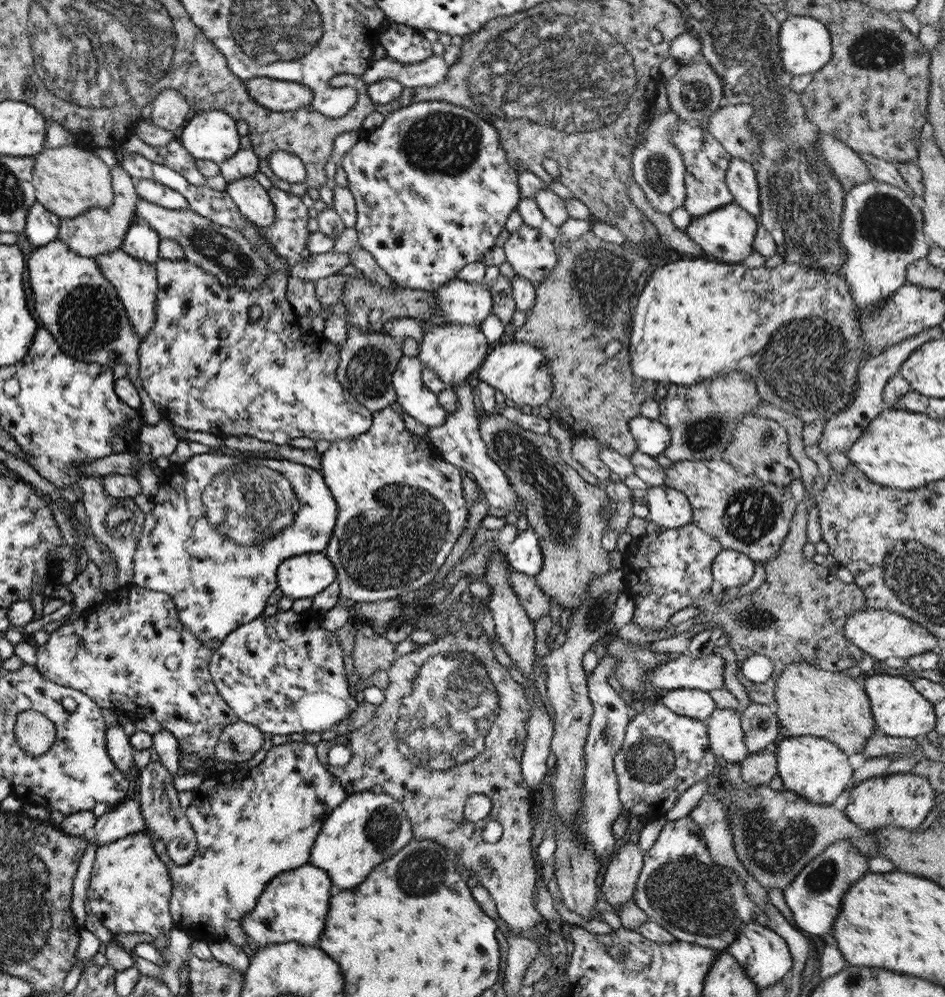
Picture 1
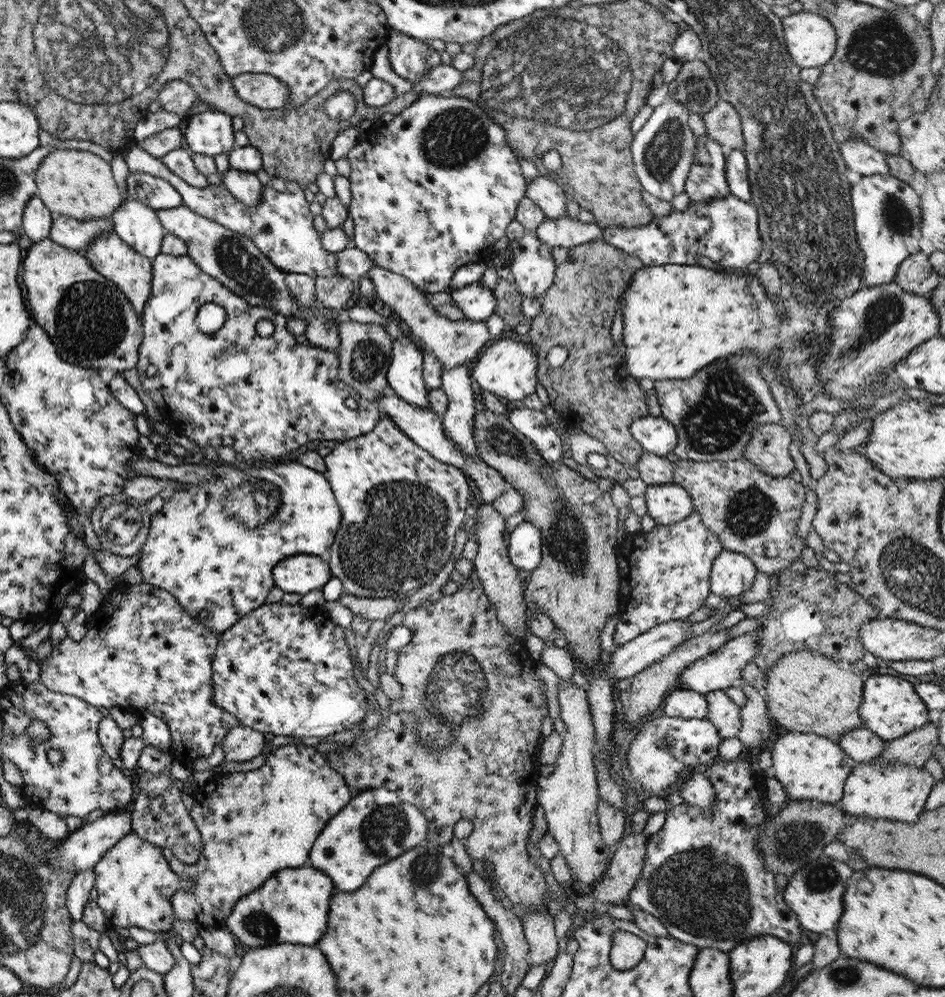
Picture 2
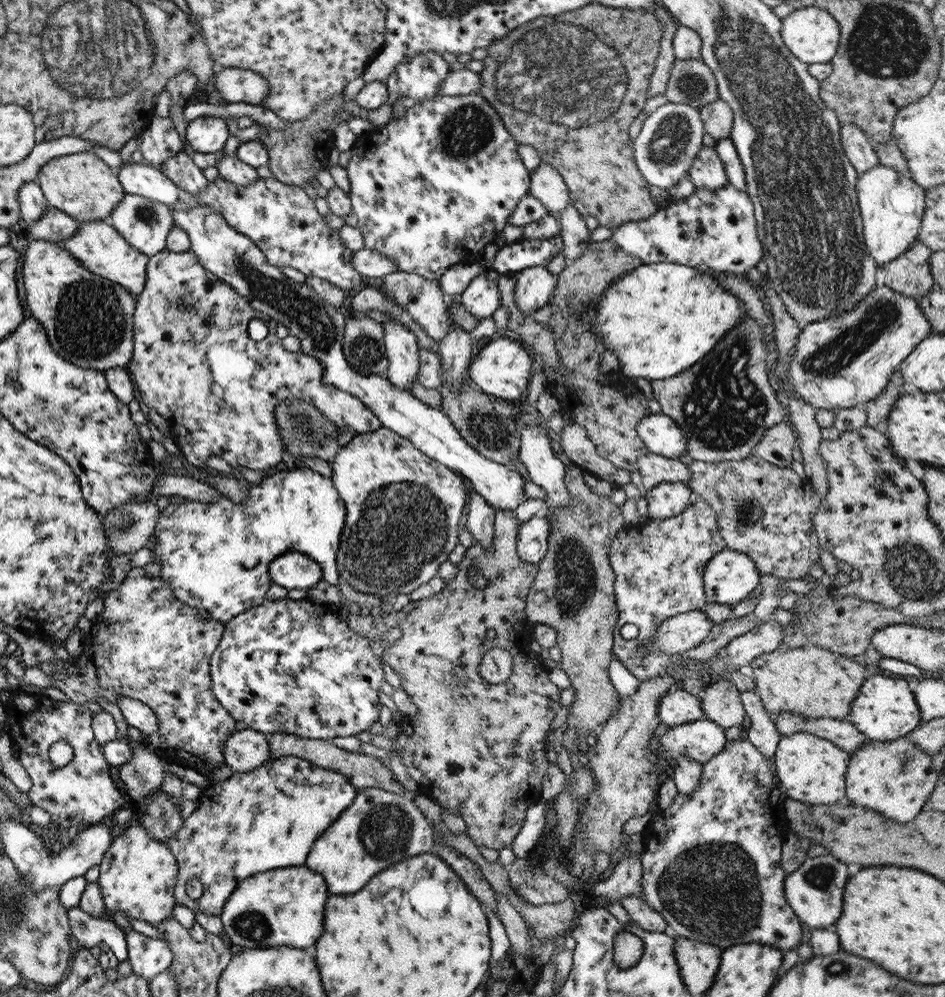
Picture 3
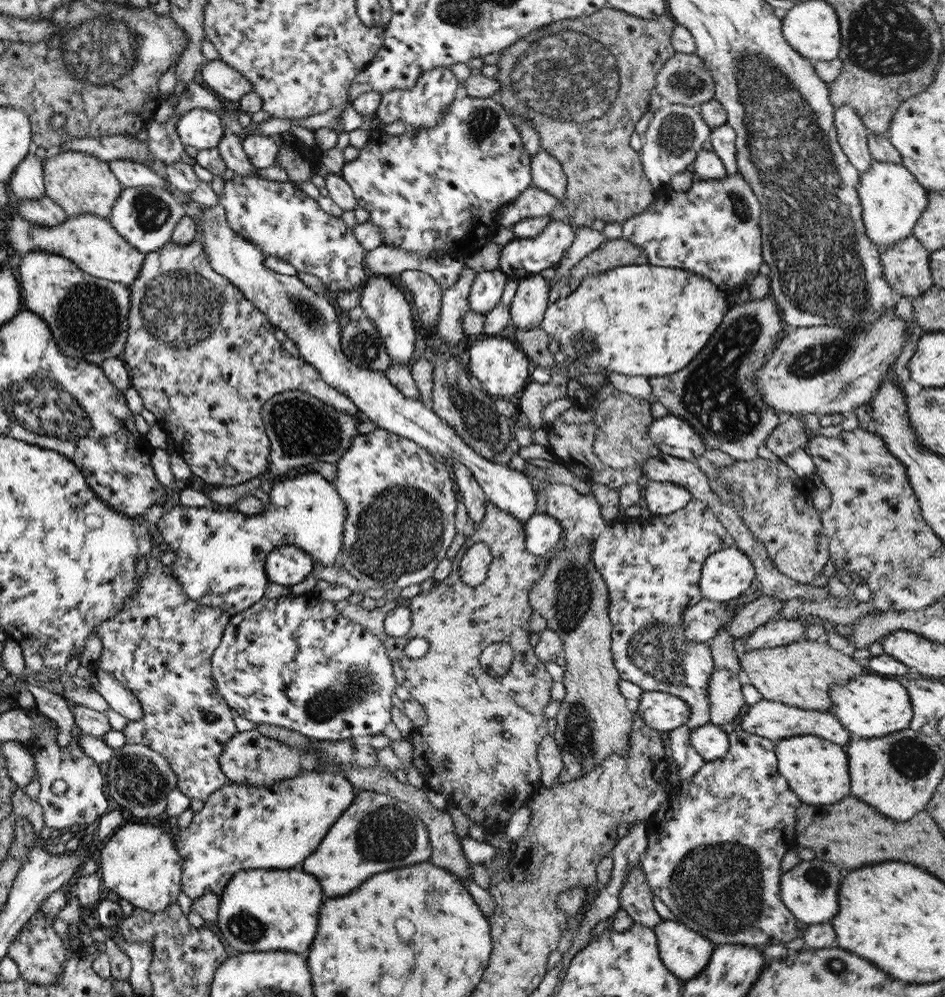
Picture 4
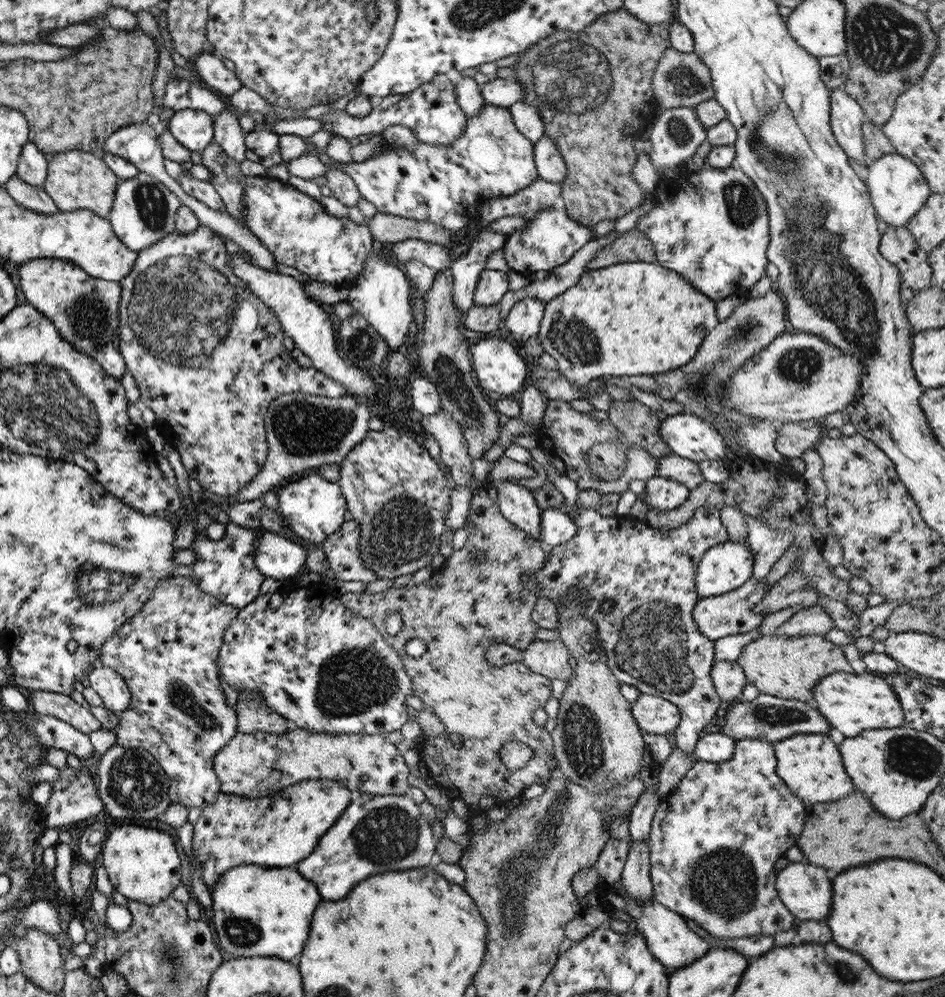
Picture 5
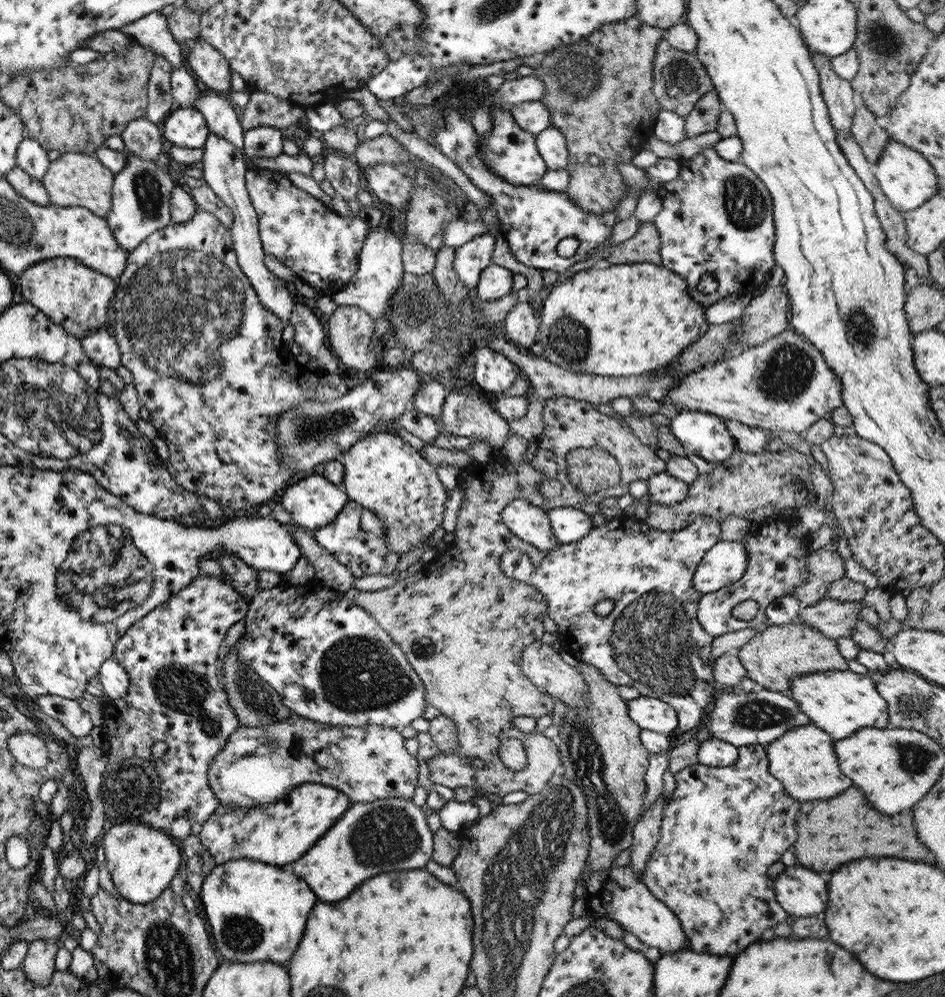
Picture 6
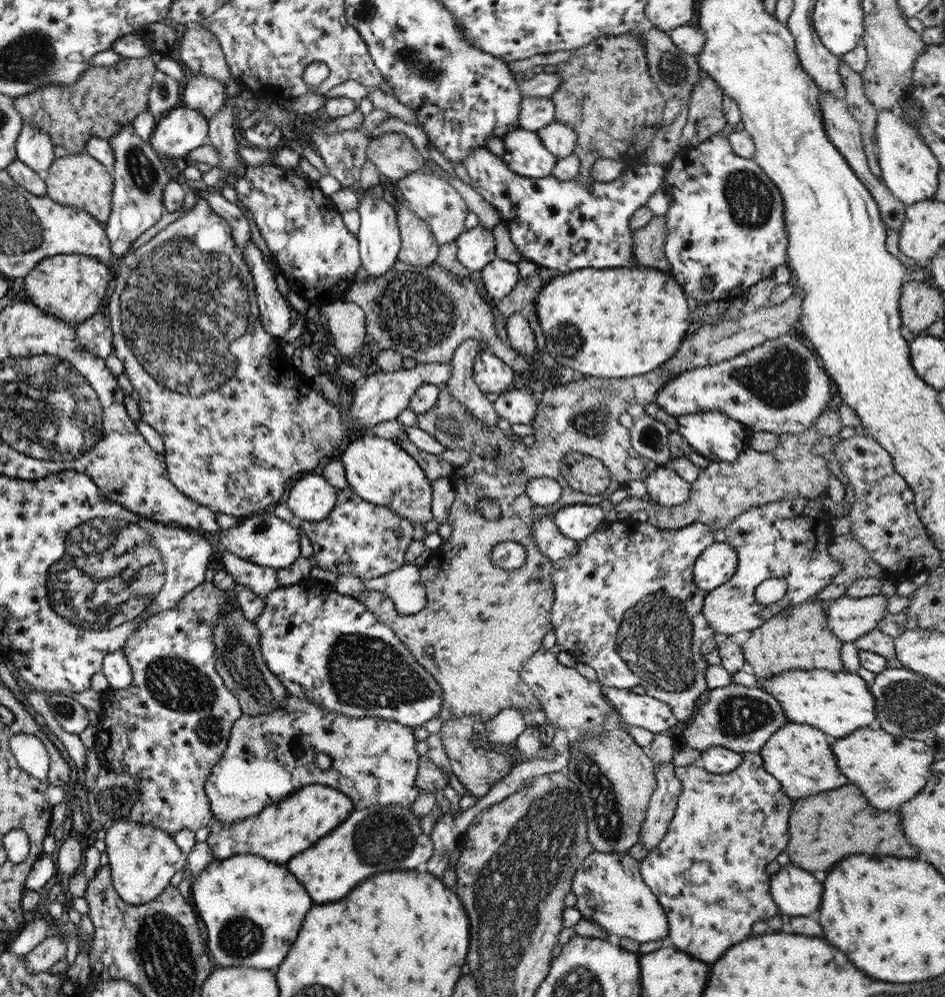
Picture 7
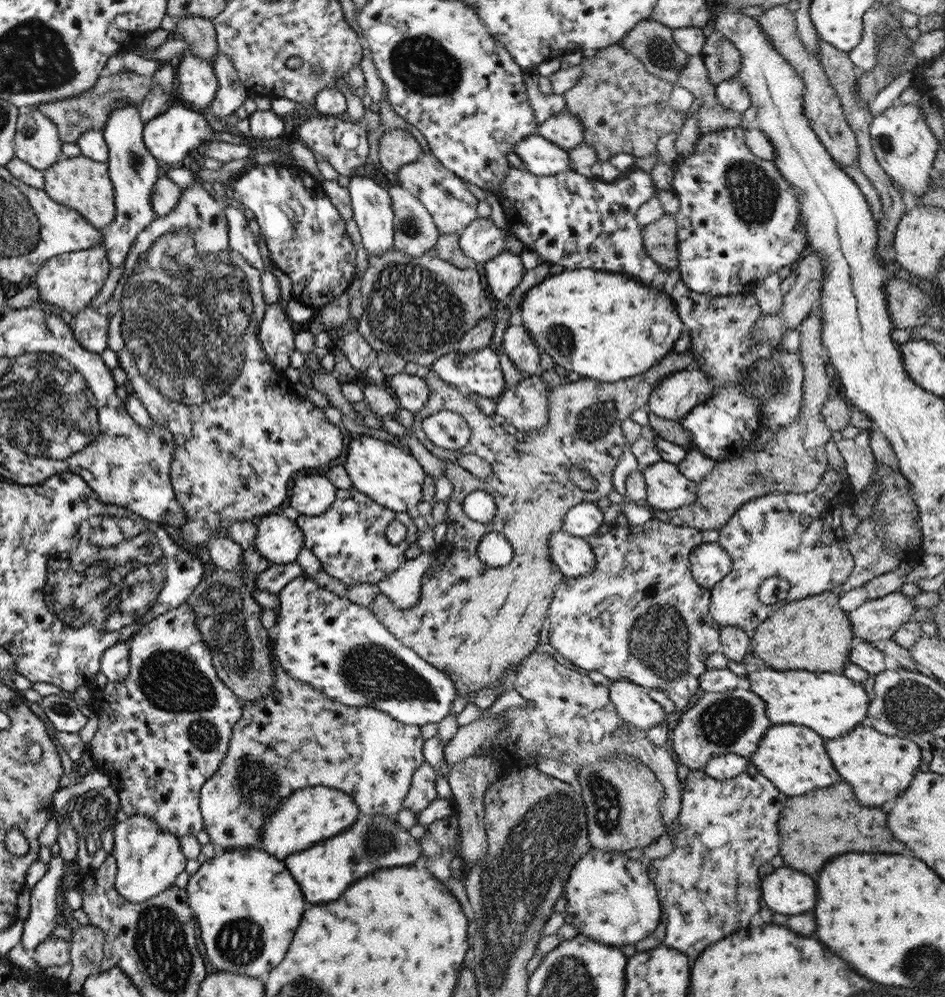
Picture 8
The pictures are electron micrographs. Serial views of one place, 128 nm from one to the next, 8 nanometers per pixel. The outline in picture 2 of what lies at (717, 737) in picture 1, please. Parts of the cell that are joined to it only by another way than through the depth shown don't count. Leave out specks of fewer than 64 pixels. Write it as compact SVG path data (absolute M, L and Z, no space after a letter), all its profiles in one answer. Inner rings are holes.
M722 690L706 692L704 697L707 701L705 718L714 724L720 740L735 737L741 726L740 708Z

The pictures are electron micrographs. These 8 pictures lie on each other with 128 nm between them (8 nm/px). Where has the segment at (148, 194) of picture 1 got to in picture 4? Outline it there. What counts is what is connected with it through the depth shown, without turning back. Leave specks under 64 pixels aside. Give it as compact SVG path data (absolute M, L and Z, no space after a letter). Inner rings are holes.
M115 159L107 163L109 170L122 188L148 186L166 190L162 173L155 172L146 167L146 165L121 159Z

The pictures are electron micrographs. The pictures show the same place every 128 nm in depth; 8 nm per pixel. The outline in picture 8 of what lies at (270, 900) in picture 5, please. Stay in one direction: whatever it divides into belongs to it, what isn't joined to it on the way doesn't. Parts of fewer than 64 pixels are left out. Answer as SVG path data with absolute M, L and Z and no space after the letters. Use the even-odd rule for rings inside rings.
M232 848L221 856L202 862L197 871L189 875L184 890L188 907L192 910L201 932L199 938L204 944L205 958L215 972L244 974L261 981L273 966L277 966L283 960L289 940L299 924L305 902L295 880L285 870L283 862L255 848Z

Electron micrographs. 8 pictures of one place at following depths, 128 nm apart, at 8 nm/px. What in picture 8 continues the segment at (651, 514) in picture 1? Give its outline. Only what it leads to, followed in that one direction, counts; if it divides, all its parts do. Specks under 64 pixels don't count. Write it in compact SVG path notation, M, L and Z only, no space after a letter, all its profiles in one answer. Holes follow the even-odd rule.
M667 461L640 468L646 486L644 505L651 511L680 511L695 500L698 486L687 480L676 465Z

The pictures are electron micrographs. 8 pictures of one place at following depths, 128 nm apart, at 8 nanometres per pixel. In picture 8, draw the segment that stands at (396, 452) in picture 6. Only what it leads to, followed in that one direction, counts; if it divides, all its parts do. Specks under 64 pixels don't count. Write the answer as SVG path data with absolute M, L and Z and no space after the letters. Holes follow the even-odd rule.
M361 435L355 439L348 439L347 447L342 454L339 462L355 490L366 494L373 502L389 510L413 513L415 505L422 497L424 473L409 452L382 440Z

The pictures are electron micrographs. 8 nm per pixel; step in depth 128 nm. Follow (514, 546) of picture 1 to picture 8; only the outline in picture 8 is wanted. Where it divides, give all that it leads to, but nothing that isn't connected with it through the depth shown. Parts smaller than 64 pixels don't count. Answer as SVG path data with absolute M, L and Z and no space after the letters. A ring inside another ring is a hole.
M584 502L567 509L561 531L574 537L585 538L601 526L603 513L596 503Z

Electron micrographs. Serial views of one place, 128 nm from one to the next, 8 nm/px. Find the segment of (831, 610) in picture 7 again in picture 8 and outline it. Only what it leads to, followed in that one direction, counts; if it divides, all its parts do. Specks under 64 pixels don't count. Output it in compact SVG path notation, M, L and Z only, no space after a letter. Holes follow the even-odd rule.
M895 590L879 598L869 599L846 612L852 636L874 644L891 635L913 616L915 607L909 596Z

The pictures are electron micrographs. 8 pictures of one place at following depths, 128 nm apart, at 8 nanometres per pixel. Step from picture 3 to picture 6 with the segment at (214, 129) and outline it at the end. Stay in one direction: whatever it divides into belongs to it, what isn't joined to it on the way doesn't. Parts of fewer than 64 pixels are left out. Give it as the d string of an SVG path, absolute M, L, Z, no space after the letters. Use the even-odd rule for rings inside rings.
M174 107L161 126L167 142L186 149L201 149L208 131L203 115L193 107Z

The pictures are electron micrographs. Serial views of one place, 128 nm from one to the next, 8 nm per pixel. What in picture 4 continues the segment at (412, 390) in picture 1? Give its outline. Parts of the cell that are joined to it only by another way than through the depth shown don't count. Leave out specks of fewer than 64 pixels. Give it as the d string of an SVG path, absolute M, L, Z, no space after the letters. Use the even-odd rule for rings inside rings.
M367 274L366 281L359 287L361 298L359 307L363 309L365 316L377 330L383 342L383 349L390 358L391 364L409 365L409 357L414 349L415 330L411 320L411 310L395 282L391 282L385 276L373 276Z

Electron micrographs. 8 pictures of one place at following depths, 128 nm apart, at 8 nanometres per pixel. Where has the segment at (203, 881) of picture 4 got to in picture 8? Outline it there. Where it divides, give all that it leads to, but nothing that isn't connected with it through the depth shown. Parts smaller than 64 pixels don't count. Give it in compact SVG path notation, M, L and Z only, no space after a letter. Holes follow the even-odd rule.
M311 786L296 790L280 804L277 811L263 821L260 844L252 847L263 850L279 860L339 834L353 824L360 815L356 804L348 794L325 786Z

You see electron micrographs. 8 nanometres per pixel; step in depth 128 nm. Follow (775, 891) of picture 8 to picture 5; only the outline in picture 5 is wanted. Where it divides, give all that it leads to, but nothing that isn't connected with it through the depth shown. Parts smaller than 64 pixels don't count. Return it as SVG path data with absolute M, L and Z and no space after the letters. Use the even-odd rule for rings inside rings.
M789 862L776 874L774 887L783 906L799 920L819 920L829 914L831 902L831 880L825 870L811 866Z

